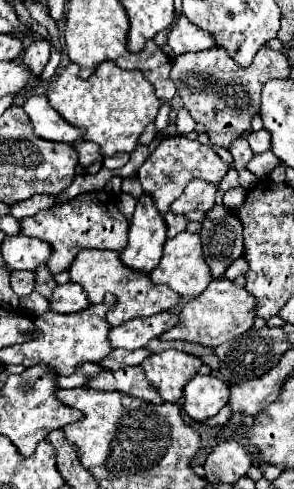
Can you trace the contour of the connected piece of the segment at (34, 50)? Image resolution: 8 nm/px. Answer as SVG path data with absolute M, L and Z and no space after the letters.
M37 39L25 49L23 63L29 67L33 75L41 75L49 57L51 57L51 43L47 39Z

